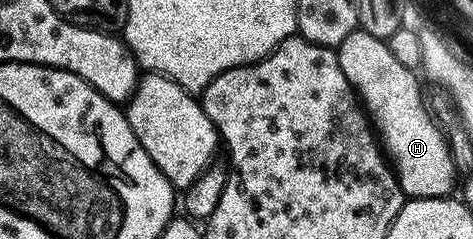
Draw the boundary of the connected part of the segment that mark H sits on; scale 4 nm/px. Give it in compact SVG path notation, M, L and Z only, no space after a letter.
M362 31L349 35L337 50L341 71L345 71L381 138L404 198L417 201L450 198L455 189L455 161L451 158L451 149L423 102L418 79L391 47L388 42Z

